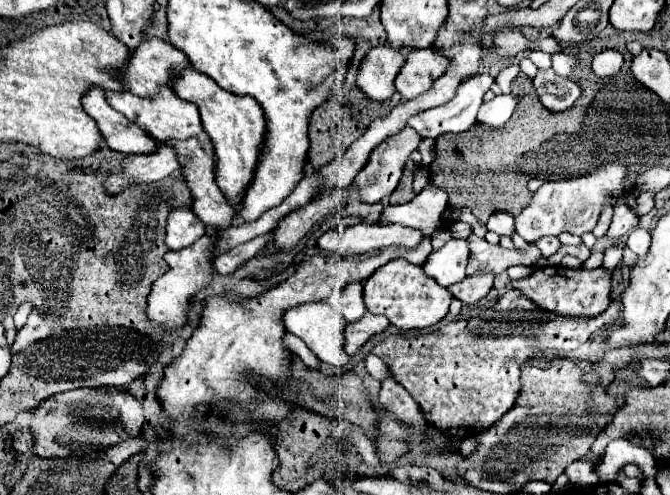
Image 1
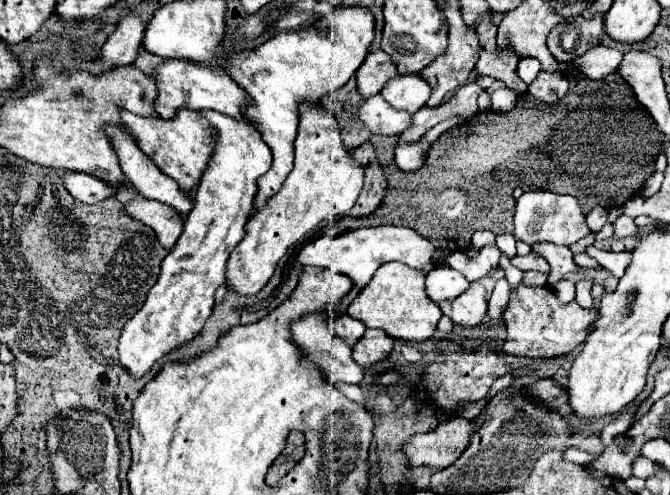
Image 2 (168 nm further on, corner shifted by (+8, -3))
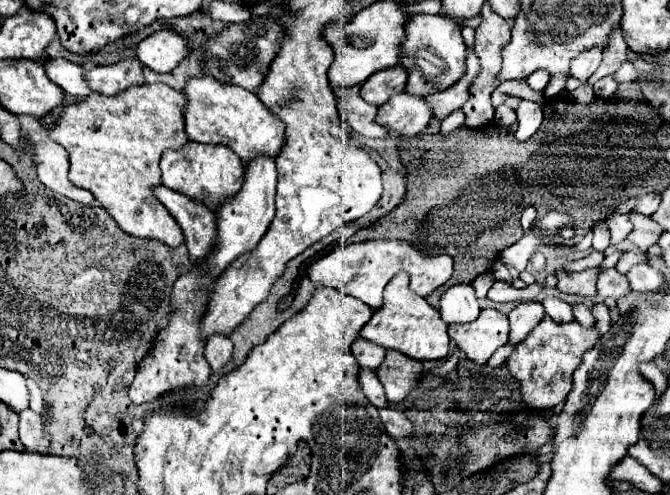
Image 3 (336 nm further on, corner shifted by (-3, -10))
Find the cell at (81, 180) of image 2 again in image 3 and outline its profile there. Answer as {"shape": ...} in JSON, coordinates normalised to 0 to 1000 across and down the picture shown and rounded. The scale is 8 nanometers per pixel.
{"shape":[[[67,259],[64,267],[43,271],[43,283],[52,295],[52,331],[55,331],[58,364],[70,380],[76,380],[79,388],[85,388],[85,392],[91,392],[103,404],[112,404],[124,416],[142,416],[145,400],[139,396],[139,388],[106,372],[106,364],[100,360],[100,343],[103,343],[101,309],[94,295],[76,287],[70,267],[73,263]]]}

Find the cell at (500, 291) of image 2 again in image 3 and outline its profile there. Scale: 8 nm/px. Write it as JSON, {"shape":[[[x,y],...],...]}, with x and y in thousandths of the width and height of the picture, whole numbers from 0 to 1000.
{"shape":[[[754,695],[754,699],[748,699],[736,719],[733,719],[733,727],[730,727],[730,739],[745,739],[745,735],[751,735],[757,723],[760,723],[760,715],[766,711],[766,695]]]}

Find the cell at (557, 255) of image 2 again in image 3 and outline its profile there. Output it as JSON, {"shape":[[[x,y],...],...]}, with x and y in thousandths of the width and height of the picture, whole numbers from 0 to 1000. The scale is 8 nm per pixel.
{"shape":[[[900,541],[891,558],[891,594],[897,602],[927,602],[939,590],[936,562],[927,558],[918,541]]]}

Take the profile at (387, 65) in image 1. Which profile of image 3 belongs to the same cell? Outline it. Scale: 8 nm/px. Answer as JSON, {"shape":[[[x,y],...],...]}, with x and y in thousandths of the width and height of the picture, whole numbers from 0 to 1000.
{"shape":[[[601,133],[575,137],[548,158],[548,166],[539,174],[539,198],[548,202],[551,210],[569,214],[584,194],[601,186],[604,170],[607,170],[607,145]]]}

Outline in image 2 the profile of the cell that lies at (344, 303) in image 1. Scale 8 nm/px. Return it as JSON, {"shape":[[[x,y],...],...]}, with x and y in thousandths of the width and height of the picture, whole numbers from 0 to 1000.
{"shape":[[[510,636],[501,653],[499,653],[499,673],[513,685],[522,701],[531,697],[531,689],[537,689],[537,681],[543,677],[546,657],[537,648],[528,648],[522,636]]]}

